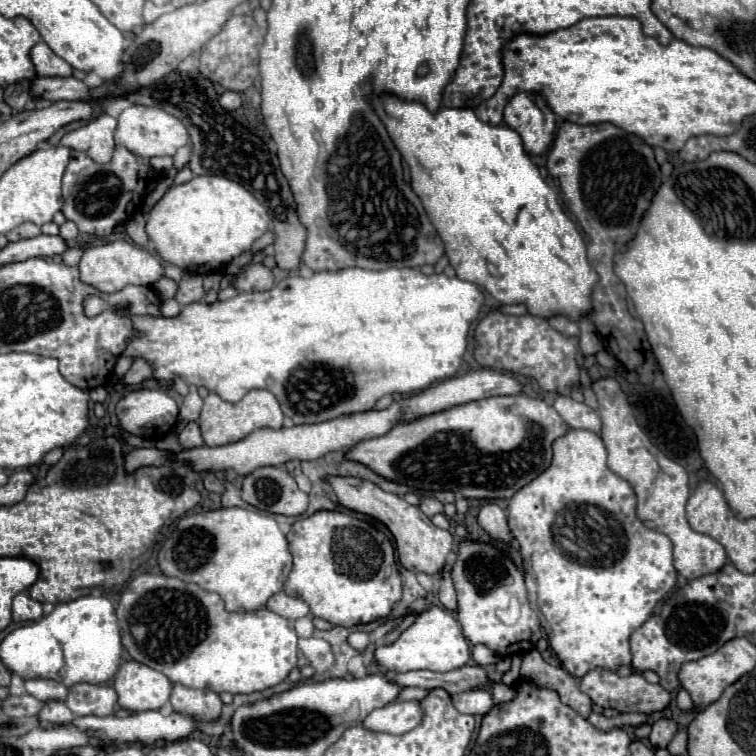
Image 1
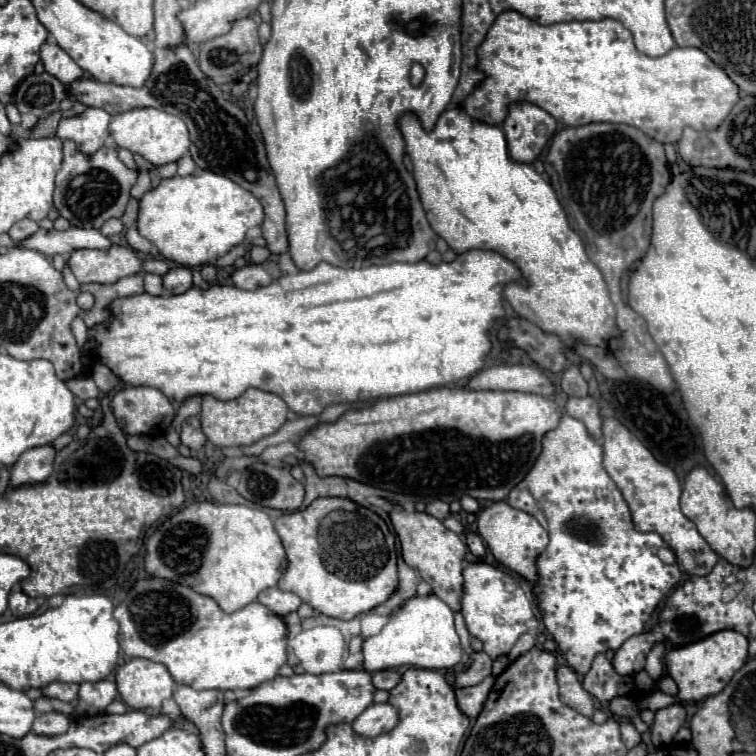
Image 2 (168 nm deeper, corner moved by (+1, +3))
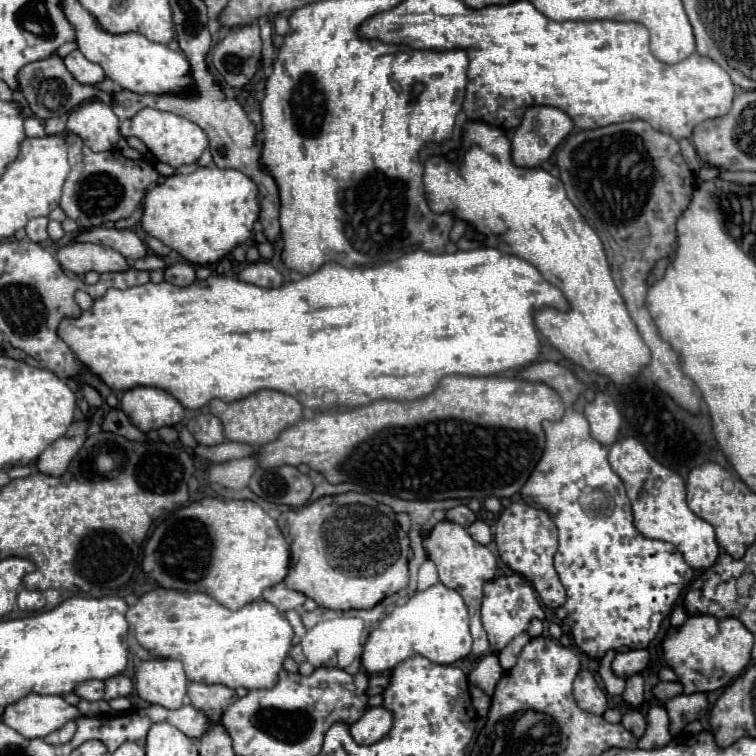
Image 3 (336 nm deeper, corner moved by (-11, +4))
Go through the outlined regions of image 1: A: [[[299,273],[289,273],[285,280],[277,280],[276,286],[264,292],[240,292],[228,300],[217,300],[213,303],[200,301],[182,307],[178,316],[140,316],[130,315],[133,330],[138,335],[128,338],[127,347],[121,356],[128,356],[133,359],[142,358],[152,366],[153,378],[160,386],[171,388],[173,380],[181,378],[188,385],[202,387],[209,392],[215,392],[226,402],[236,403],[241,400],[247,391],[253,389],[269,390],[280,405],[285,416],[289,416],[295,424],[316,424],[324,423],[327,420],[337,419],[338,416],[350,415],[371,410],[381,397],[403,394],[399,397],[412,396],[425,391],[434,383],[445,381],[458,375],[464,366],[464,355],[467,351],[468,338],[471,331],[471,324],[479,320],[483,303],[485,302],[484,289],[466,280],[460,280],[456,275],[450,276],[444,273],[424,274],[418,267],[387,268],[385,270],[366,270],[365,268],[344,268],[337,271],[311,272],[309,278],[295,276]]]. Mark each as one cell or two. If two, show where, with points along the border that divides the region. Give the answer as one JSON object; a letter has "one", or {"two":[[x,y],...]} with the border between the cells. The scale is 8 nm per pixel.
{"A":"one"}

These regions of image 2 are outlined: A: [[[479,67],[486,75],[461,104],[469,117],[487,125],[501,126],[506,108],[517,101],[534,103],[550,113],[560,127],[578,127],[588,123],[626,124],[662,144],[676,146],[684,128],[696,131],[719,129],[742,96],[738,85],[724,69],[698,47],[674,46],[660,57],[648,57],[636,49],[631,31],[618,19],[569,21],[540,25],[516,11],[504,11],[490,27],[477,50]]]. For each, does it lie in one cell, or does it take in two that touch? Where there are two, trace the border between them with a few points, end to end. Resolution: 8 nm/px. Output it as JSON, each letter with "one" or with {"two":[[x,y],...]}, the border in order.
{"A":"one"}

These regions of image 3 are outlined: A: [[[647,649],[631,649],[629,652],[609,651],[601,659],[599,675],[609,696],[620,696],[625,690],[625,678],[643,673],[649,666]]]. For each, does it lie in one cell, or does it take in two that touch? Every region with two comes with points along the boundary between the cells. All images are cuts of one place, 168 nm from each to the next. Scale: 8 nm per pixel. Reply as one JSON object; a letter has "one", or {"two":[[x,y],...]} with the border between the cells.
{"A":{"two":[[617,651],[614,654],[610,667],[616,675],[624,679]]}}

